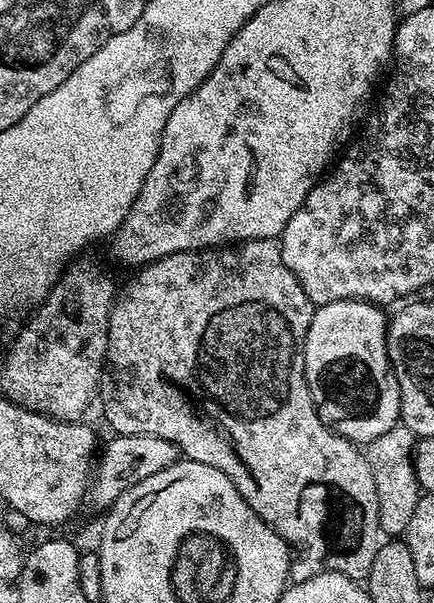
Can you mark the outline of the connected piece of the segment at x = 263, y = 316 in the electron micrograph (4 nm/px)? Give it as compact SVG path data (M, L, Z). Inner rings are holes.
M246 239L222 247L203 251L179 251L152 263L145 263L135 272L128 284L119 288L108 318L108 357L100 376L98 403L104 406L104 419L118 435L150 433L170 441L181 451L183 458L193 459L202 465L214 465L234 481L238 493L267 521L272 528L294 545L295 558L290 568L292 583L301 583L323 571L337 571L357 581L367 580L370 565L374 565L376 549L382 542L378 489L374 489L374 473L370 473L368 456L357 444L342 437L323 419L318 417L312 391L304 380L304 342L310 329L314 304L302 289L298 277L290 273L282 261L280 244L276 239Z

